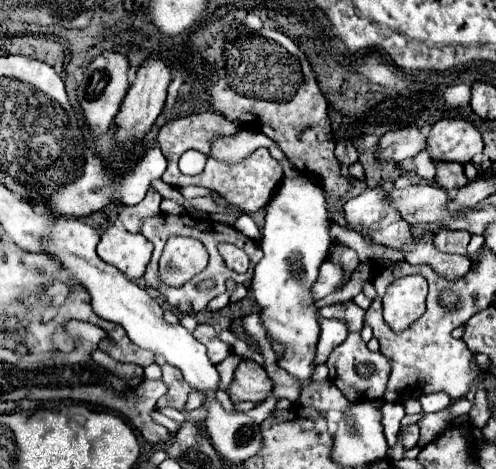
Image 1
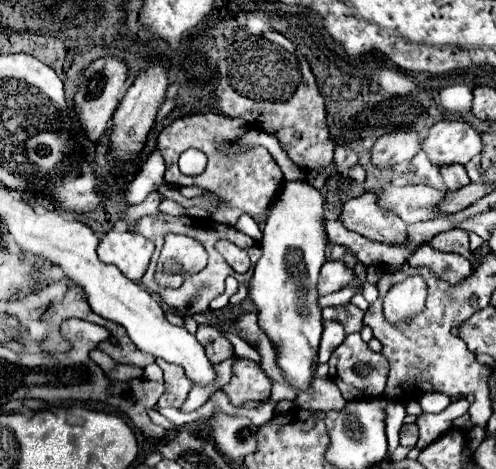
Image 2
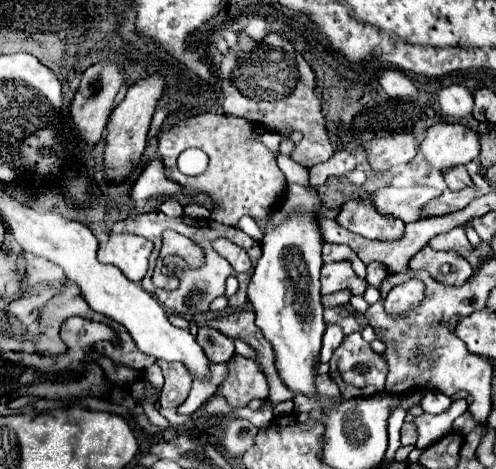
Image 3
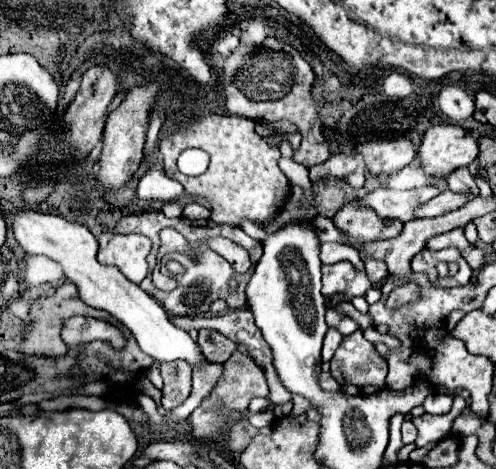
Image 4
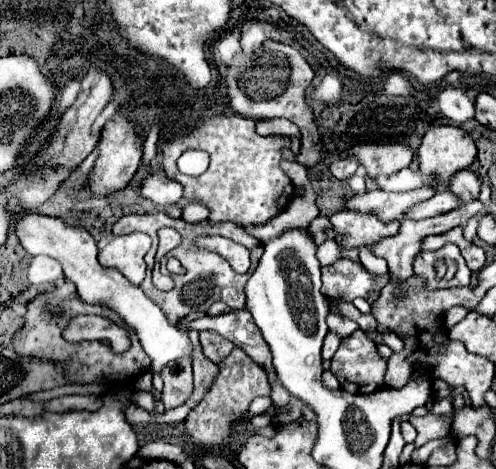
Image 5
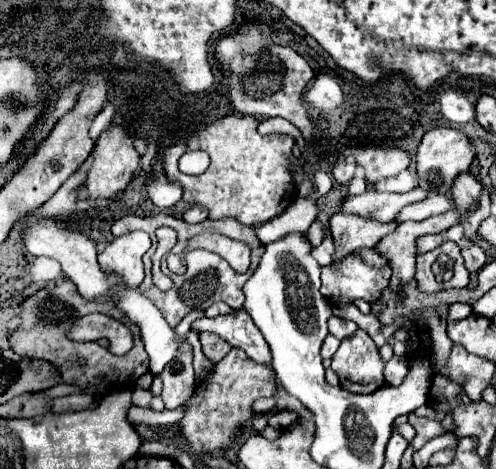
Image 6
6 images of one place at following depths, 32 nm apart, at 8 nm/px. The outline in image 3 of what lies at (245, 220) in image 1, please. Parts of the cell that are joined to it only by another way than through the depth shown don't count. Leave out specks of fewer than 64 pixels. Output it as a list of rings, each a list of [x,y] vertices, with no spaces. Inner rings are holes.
[[[244,216],[240,222],[238,222],[238,228],[242,230],[242,232],[246,232],[250,238],[254,238],[254,240],[262,240],[264,238],[264,232],[260,230],[260,226],[252,220],[252,218],[248,218],[248,216]]]

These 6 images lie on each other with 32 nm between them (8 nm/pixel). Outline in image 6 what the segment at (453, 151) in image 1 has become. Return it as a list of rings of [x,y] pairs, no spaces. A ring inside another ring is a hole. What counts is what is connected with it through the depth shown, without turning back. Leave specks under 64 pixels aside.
[[[434,128],[430,132],[424,134],[418,152],[416,152],[416,170],[418,170],[418,178],[426,180],[428,176],[438,176],[442,180],[442,186],[432,186],[432,182],[420,182],[420,188],[428,190],[428,192],[448,192],[452,188],[452,182],[458,174],[466,172],[470,168],[474,160],[474,150],[470,148],[470,140],[466,138],[466,134],[462,134],[460,130],[454,128]]]

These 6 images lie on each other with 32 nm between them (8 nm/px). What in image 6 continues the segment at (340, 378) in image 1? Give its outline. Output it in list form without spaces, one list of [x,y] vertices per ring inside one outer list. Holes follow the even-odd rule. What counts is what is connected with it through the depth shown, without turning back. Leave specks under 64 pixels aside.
[[[364,330],[340,344],[332,356],[332,370],[340,376],[340,386],[352,394],[370,394],[384,384],[384,362]]]

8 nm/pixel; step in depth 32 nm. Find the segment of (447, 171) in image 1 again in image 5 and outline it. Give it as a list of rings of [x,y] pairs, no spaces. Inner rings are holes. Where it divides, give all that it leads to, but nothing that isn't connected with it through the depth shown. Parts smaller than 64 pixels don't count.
[[[466,170],[466,172],[458,172],[458,176],[454,176],[450,180],[450,190],[454,196],[458,196],[462,200],[462,206],[476,200],[480,194],[480,180],[474,176],[474,172]]]

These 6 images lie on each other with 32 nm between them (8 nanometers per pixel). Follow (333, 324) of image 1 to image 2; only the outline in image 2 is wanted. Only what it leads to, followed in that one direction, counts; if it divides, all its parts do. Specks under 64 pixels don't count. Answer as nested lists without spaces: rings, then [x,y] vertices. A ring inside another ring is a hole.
[[[324,322],[324,332],[322,332],[322,342],[320,342],[320,352],[318,352],[318,360],[324,364],[328,362],[330,354],[334,352],[336,346],[342,344],[342,340],[346,338],[344,328],[336,322]]]

